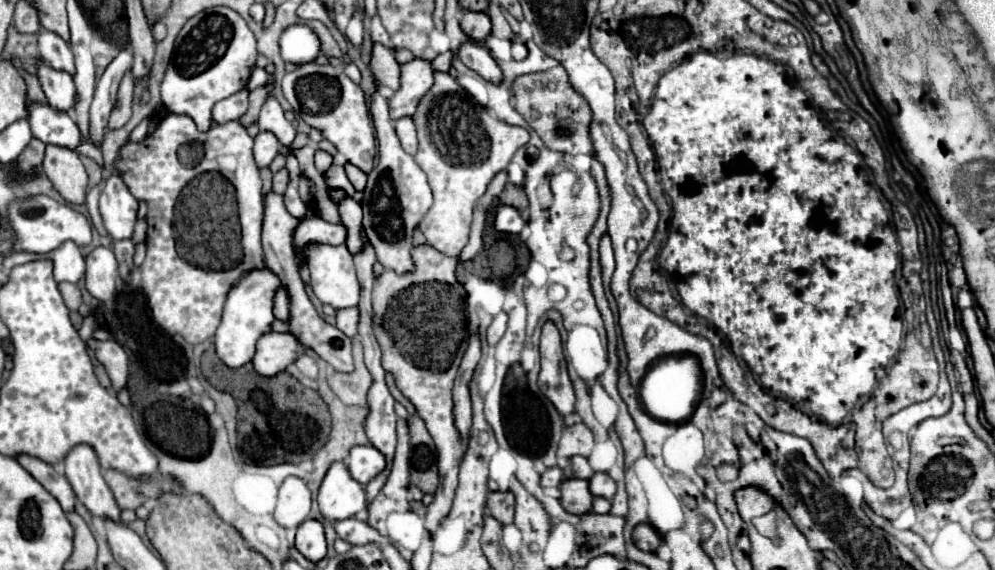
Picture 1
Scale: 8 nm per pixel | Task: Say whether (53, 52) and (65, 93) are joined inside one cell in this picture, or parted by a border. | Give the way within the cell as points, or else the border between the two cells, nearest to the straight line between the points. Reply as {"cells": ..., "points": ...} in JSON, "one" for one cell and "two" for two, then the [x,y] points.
{"cells":"two","points":[[39,58],[44,60],[44,62],[46,62],[46,64],[49,64],[51,67],[57,68],[61,71],[69,72],[72,76]]}

